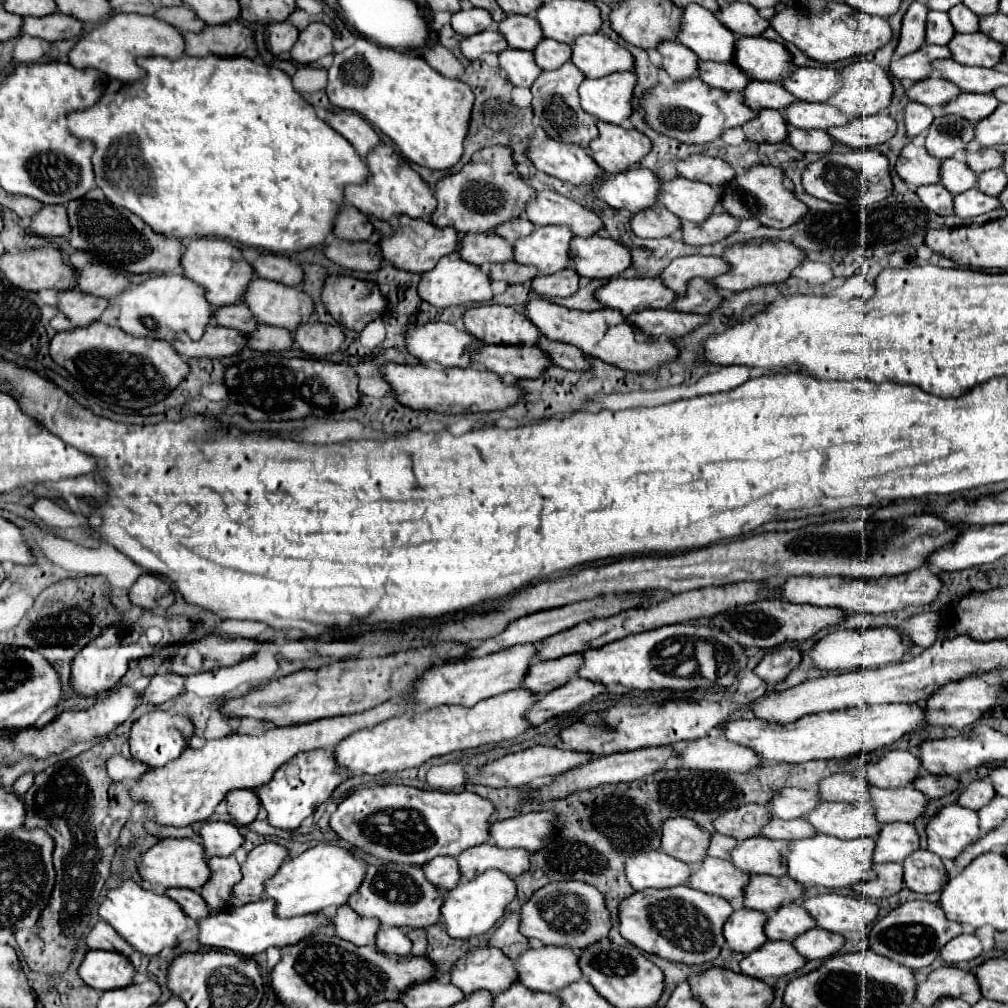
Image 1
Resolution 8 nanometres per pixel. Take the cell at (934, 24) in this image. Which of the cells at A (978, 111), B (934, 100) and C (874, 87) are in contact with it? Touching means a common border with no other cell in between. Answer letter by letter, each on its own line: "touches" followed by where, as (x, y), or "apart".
A: apart
B: apart
C: apart

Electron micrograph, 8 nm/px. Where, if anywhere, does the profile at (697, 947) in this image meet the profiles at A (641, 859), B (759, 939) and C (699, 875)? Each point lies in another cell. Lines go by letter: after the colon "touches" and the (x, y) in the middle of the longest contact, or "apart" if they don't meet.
A: touches (660, 888)
B: touches (721, 928)
C: touches (706, 892)

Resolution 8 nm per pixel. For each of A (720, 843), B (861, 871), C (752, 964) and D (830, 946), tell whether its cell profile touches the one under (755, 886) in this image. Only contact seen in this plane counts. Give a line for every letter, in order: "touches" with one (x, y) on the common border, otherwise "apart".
A: apart
B: touches (794, 880)
C: apart
D: apart

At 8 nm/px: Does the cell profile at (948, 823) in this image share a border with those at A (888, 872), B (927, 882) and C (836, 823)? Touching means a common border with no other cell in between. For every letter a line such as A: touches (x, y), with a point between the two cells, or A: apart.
A: apart
B: touches (935, 853)
C: apart

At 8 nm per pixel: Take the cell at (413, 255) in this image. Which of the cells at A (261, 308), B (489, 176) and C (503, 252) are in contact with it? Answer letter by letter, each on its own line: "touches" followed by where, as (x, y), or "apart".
A: apart
B: touches (444, 227)
C: touches (457, 244)

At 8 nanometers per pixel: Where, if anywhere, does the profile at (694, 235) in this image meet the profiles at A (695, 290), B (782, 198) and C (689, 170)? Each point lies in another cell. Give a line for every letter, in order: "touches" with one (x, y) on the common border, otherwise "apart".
A: apart
B: touches (728, 213)
C: apart

